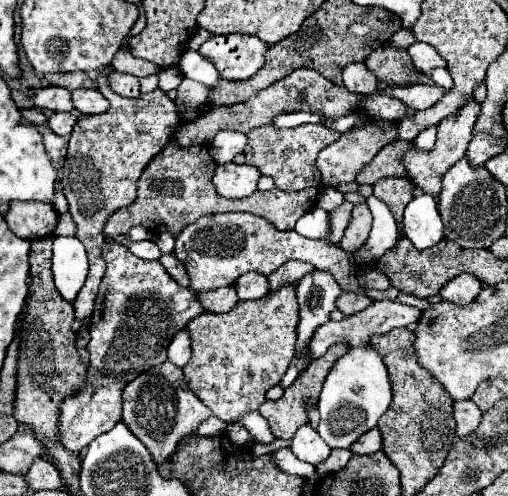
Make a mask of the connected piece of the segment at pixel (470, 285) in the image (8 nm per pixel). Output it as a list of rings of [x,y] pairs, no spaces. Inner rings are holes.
[[[465,273],[465,275],[459,275],[455,279],[451,279],[441,291],[439,295],[451,303],[457,303],[457,305],[467,305],[471,303],[479,291],[483,289],[483,283],[471,275],[471,273]]]

